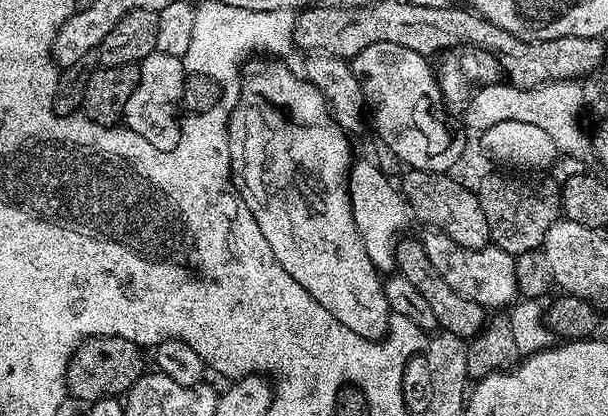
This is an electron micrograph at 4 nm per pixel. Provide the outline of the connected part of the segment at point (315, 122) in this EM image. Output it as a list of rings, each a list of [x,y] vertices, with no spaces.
[[[257,63],[240,80],[241,96],[229,118],[229,173],[233,188],[251,209],[255,225],[267,237],[275,261],[303,285],[347,329],[364,339],[384,339],[390,309],[385,284],[377,266],[367,257],[349,200],[349,172],[355,155],[349,152],[350,136],[333,120],[329,102],[315,85],[300,74],[292,75],[281,63]]]

